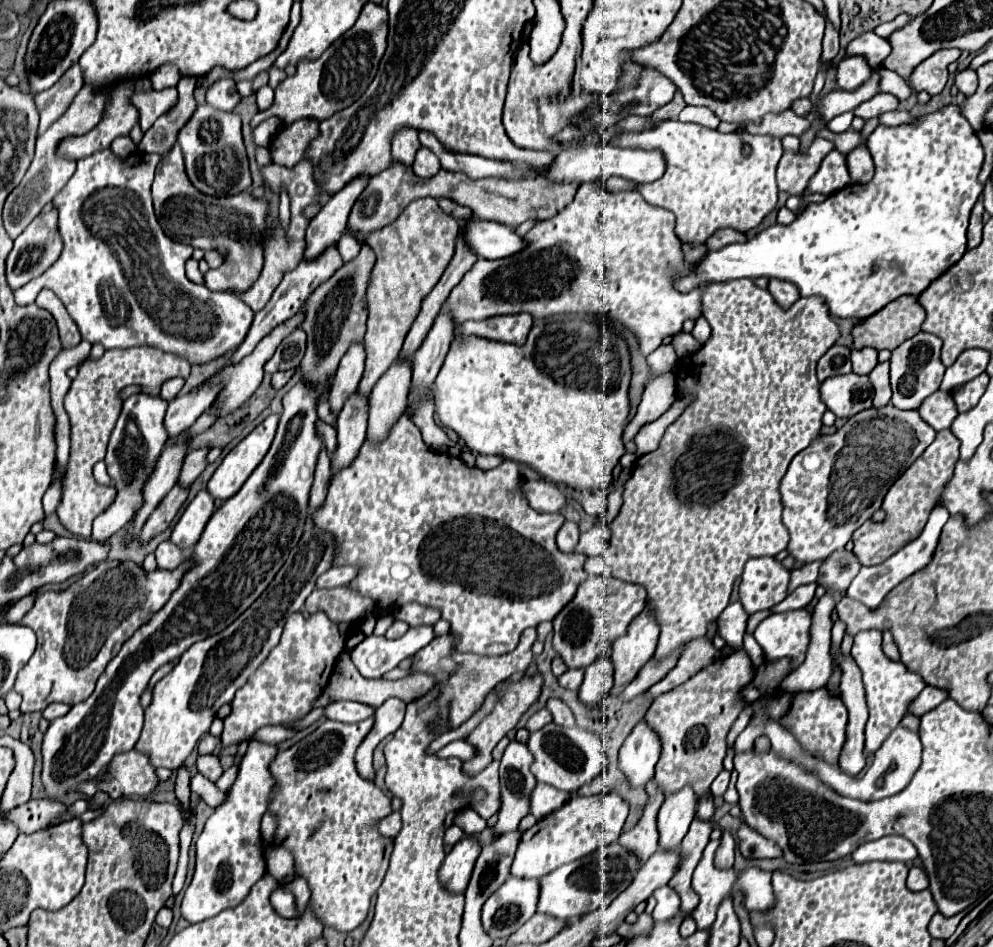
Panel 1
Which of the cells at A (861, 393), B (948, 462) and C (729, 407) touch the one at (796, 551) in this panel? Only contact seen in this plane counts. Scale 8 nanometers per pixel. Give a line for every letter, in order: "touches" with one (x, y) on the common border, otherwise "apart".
A: touches (859, 412)
B: touches (907, 469)
C: touches (780, 492)

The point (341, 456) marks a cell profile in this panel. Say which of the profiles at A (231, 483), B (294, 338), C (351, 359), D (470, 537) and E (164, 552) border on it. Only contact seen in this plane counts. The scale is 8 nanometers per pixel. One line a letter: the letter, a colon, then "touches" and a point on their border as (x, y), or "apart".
A: apart
B: apart
C: touches (346, 400)
D: touches (353, 459)
E: apart

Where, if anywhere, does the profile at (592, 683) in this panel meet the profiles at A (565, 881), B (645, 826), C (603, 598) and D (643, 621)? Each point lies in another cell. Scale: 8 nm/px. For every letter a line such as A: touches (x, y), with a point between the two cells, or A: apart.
A: apart
B: apart
C: touches (596, 658)
D: touches (613, 667)

